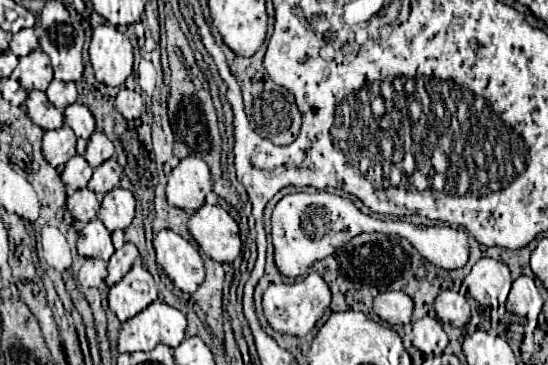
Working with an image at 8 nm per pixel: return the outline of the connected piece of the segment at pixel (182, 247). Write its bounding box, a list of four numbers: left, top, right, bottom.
[154,229,204,293]

